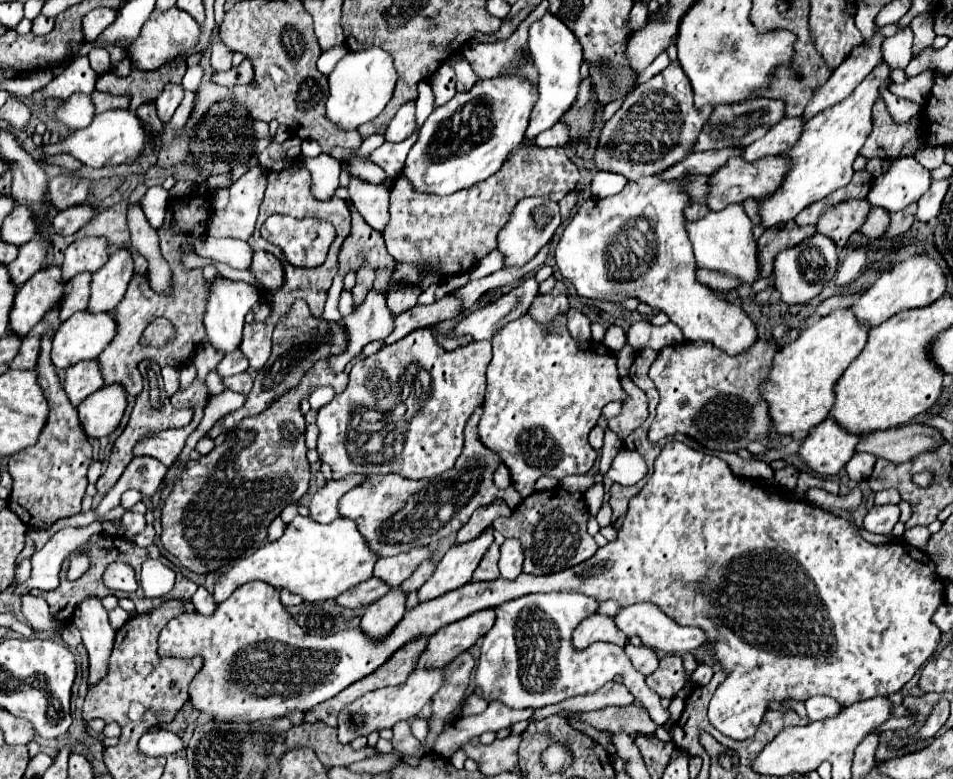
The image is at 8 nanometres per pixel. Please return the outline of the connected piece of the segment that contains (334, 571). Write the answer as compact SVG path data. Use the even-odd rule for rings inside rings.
M297 515L285 529L283 537L265 543L253 554L232 561L227 573L215 583L215 603L225 601L237 587L247 581L265 581L275 589L287 589L289 593L301 595L305 601L335 599L349 587L373 577L377 557L369 551L365 537L357 531L351 519L335 519L327 525L315 523L309 517Z

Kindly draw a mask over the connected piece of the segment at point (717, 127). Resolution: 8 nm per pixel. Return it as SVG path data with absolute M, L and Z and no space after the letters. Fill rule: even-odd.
M747 99L743 103L719 105L713 109L711 117L703 125L697 143L693 143L693 151L719 151L725 147L747 147L753 141L761 139L769 127L783 119L785 105L775 99Z

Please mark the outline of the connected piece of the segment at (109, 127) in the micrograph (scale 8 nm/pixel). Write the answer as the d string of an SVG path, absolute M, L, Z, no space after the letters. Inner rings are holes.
M111 109L111 111L95 115L95 119L91 121L89 127L73 131L65 139L61 139L59 143L45 147L45 153L47 155L69 153L77 161L81 161L83 165L99 169L99 167L105 167L105 165L119 165L129 157L137 159L143 153L143 149L149 147L149 143L151 143L151 139L145 133L143 123L139 123L139 117L135 113L131 113L127 109Z

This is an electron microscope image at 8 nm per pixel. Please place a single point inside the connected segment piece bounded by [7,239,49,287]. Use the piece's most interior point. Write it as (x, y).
(31, 255)

